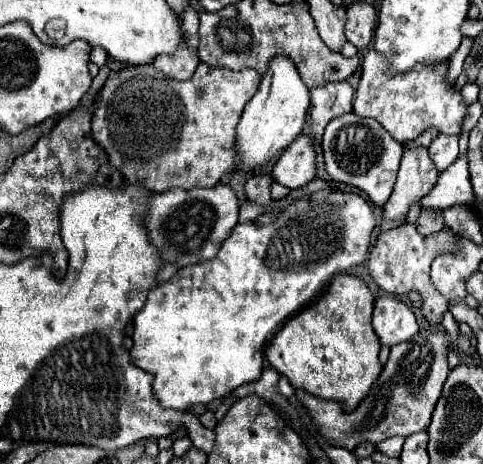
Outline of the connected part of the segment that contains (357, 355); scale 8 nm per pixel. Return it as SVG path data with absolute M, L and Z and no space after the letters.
M339 274L331 280L327 292L309 308L293 316L281 332L271 340L271 344L265 348L267 362L285 376L293 388L305 390L311 396L323 398L323 400L337 400L343 410L355 410L357 404L367 396L375 380L383 372L383 364L379 360L379 338L371 326L371 312L373 312L375 298L371 296L367 284L361 278L353 278L349 274Z

